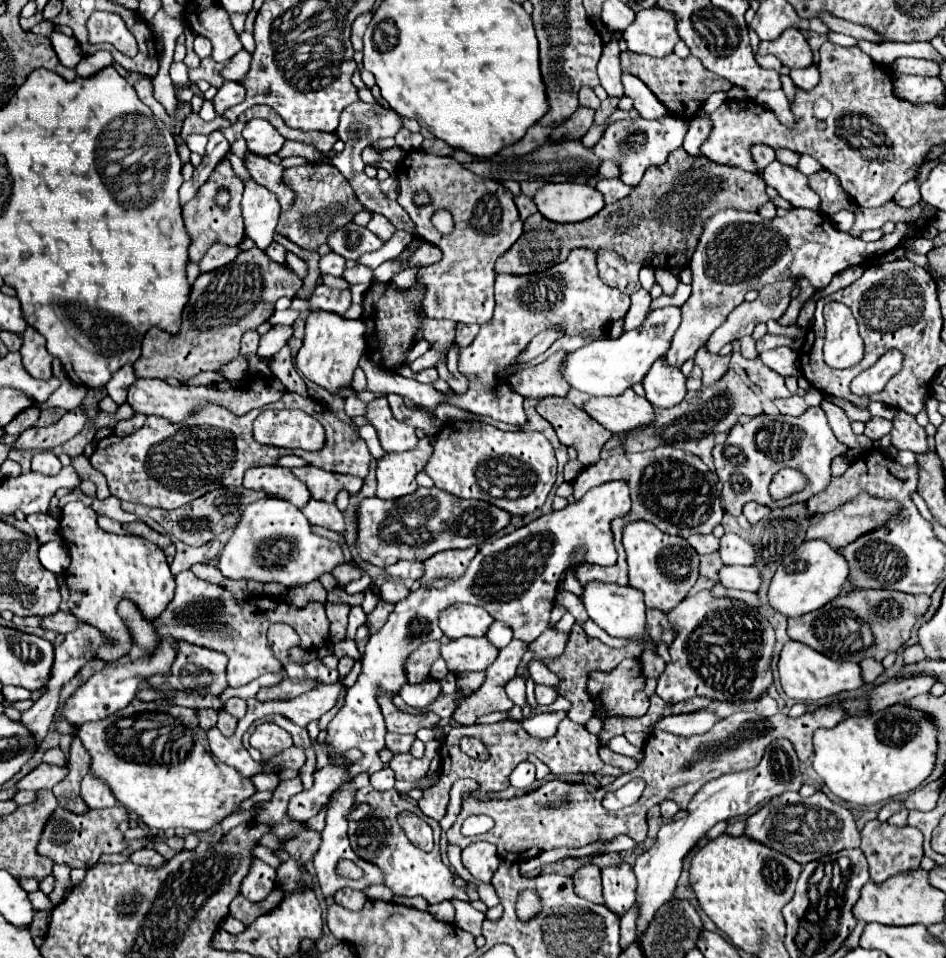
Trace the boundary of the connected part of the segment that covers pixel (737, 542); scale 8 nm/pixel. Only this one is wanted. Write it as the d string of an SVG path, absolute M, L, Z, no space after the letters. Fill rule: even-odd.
M724 532L724 536L720 538L718 552L720 552L724 564L742 564L742 566L754 564L752 544L748 540L744 540L742 536L738 536L738 534Z

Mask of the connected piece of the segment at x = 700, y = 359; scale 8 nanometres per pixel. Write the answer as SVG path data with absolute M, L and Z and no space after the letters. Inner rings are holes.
M700 348L700 354L694 356L694 362L702 368L704 372L704 378L702 378L702 384L708 386L708 384L714 384L718 382L726 372L728 372L728 366L730 366L730 356L718 356L718 354L708 354L706 348Z

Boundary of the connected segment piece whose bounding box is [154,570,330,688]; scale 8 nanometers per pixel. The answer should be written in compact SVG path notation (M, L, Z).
M190 570L176 574L176 594L172 604L154 620L154 628L162 638L186 640L228 656L228 684L232 688L244 686L262 674L278 672L278 660L268 648L266 630L274 622L290 624L300 636L302 650L318 650L330 642L330 622L324 612L324 604L308 602L304 608L296 608L288 602L278 602L268 596L252 596L238 600L228 588L196 578Z

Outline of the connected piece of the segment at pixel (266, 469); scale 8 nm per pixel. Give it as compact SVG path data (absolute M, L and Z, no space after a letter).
M256 466L244 474L244 488L248 490L262 490L268 496L282 498L292 502L294 506L302 508L310 492L308 488L292 478L292 472L282 466Z

